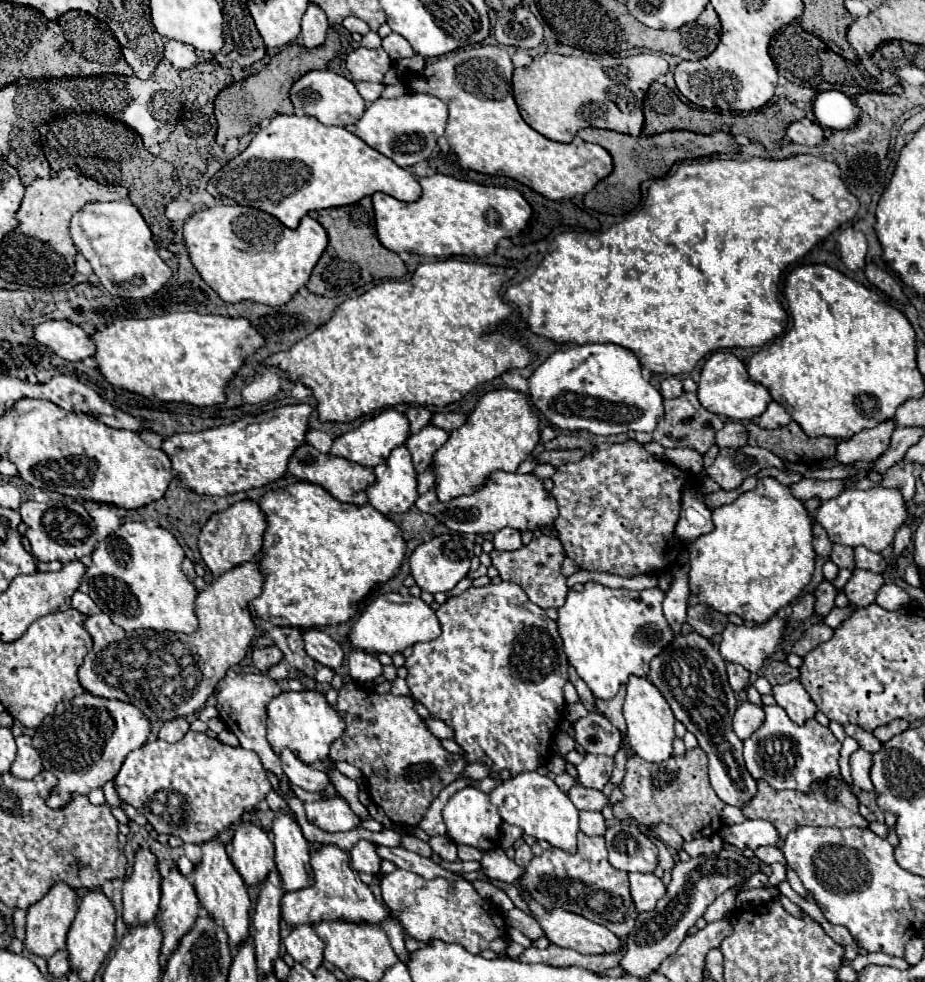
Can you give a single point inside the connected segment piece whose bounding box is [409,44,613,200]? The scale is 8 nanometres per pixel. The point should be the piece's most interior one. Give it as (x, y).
(485, 130)

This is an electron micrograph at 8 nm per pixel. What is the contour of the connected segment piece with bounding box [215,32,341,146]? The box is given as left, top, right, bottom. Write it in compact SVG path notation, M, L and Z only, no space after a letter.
M331 32L327 36L325 44L321 44L319 48L313 48L313 50L303 48L299 44L291 44L289 48L285 48L277 56L273 56L271 62L267 64L267 68L263 68L263 72L249 76L247 80L235 82L235 84L227 86L225 90L221 90L215 100L215 118L219 124L217 144L223 146L227 142L227 138L245 136L255 124L259 124L265 118L273 118L277 114L293 114L293 104L289 100L289 88L293 86L293 82L311 70L325 70L329 60L333 60L337 56L339 48L341 48L341 44L339 44L339 38L335 32Z

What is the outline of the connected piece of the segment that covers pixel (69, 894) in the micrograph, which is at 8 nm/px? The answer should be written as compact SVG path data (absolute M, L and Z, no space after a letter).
M57 882L49 894L45 898L41 898L37 904L33 904L29 910L27 910L27 936L25 936L25 948L35 954L35 956L41 956L41 958L51 958L55 952L63 950L65 948L65 938L67 938L67 932L69 932L69 926L71 922L75 920L75 914L77 914L77 906L75 906L75 900L77 900L77 892L73 888L67 888L67 884L63 882Z

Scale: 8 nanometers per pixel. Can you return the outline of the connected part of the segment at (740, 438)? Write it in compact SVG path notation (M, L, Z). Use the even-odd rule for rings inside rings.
M729 420L729 422L717 432L715 440L717 440L717 446L719 446L719 448L729 448L729 446L739 448L739 446L745 446L745 444L747 444L747 430L745 430L743 424Z

